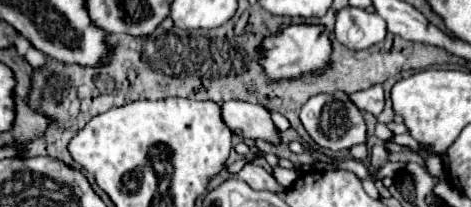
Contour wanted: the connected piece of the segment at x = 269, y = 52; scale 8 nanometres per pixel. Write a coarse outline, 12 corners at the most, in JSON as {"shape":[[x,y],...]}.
{"shape":[[289,24],[259,44],[269,82],[325,74],[323,24]]}

